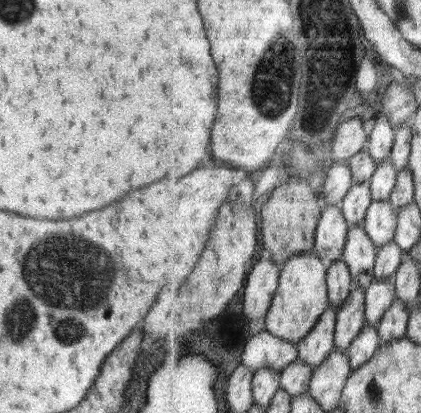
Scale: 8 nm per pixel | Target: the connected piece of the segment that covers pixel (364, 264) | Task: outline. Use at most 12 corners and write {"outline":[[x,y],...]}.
{"outline":[[352,224],[344,260],[358,287],[377,281],[380,245]]}

